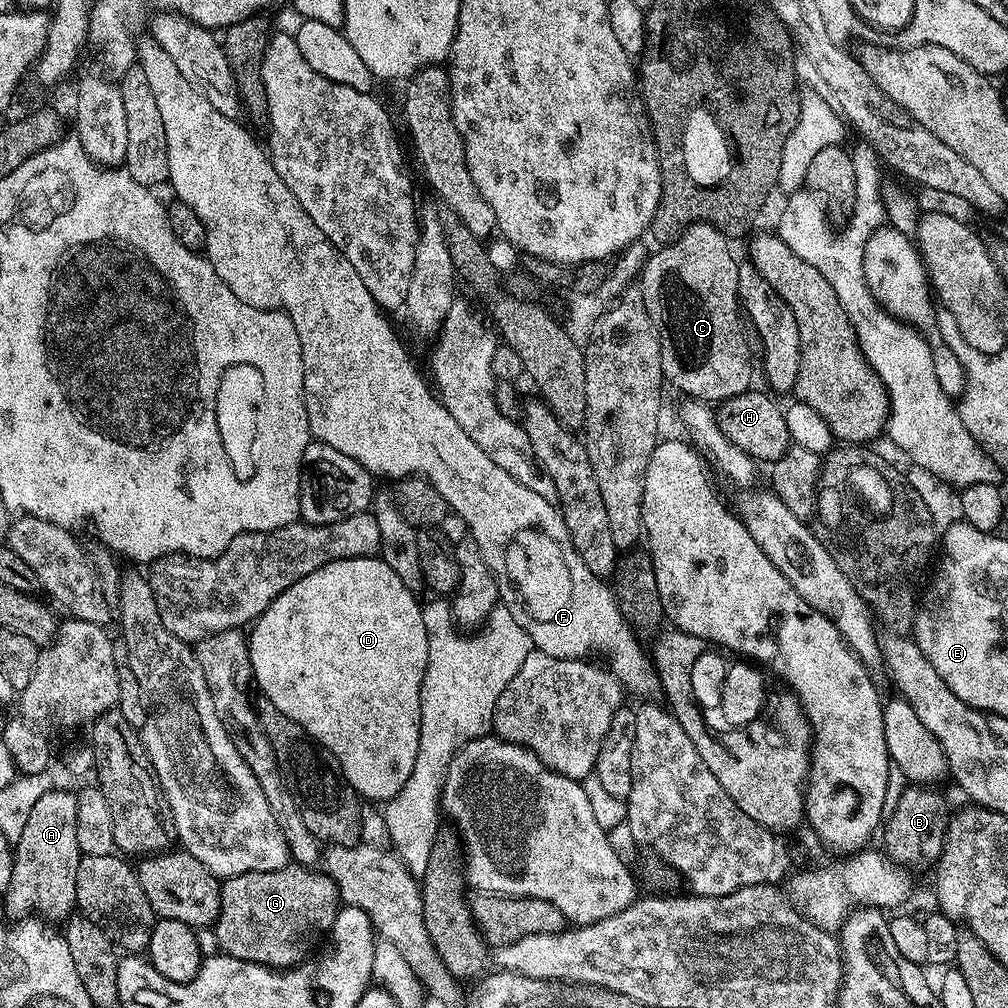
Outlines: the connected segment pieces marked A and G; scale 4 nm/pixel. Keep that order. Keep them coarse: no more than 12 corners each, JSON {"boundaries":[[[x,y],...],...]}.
{"boundaries":[[[50,790],[14,841],[12,914],[76,908],[77,793]],[[289,864],[220,886],[217,947],[283,970],[333,926],[326,872]]]}

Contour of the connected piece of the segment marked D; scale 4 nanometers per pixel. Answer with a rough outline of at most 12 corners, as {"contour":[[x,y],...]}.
{"contour":[[379,555],[247,633],[259,695],[387,802],[418,754],[422,604]]}

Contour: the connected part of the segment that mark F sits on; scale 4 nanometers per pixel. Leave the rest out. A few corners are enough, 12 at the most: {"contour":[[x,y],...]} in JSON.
{"contour":[[151,38],[168,184],[287,312],[311,439],[430,482],[535,651],[660,692],[553,501],[428,393],[358,270]]}

